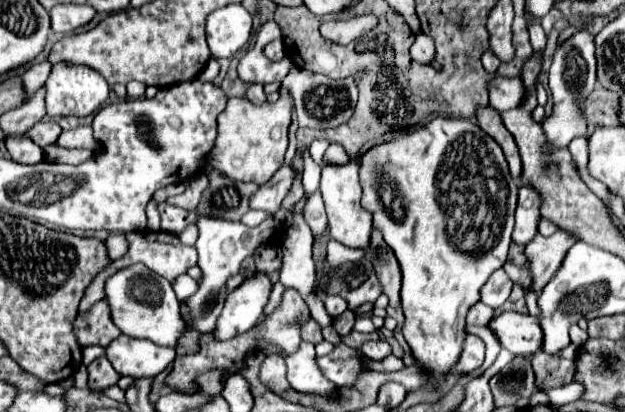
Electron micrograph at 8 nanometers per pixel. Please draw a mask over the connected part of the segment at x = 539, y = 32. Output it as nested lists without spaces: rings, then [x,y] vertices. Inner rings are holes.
[[[539,23],[529,25],[530,43],[534,52],[544,53],[546,48],[547,36]]]

